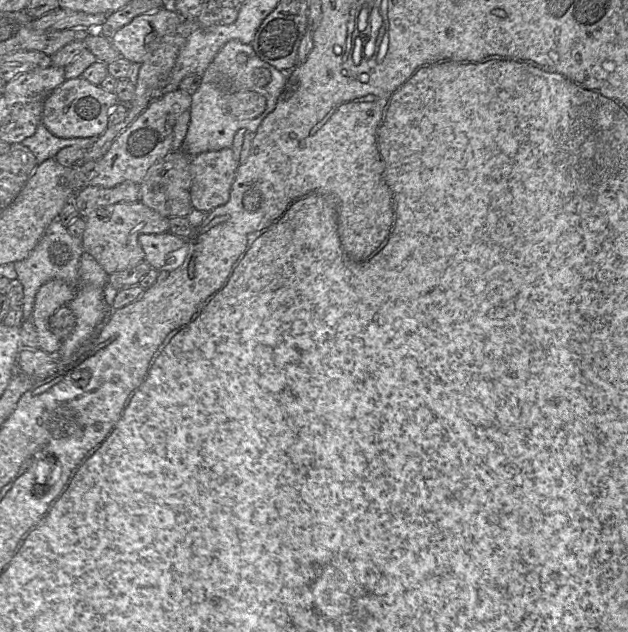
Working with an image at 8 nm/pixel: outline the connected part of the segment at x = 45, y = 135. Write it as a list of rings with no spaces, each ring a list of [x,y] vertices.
[[[40,122],[35,133],[25,138],[21,144],[34,154],[37,164],[40,164],[49,158],[54,158],[62,148],[68,146],[88,148],[96,139],[97,137],[59,138],[49,132],[42,122]]]

